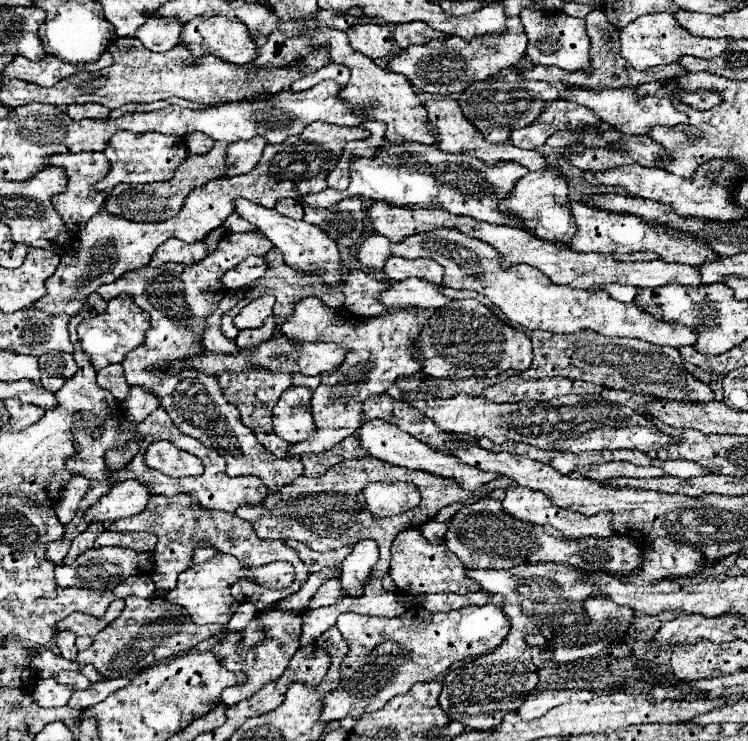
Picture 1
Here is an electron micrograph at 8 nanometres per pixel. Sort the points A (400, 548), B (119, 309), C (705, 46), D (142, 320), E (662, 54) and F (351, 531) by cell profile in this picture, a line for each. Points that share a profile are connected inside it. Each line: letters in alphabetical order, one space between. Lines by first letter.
A
B D
C E
F

